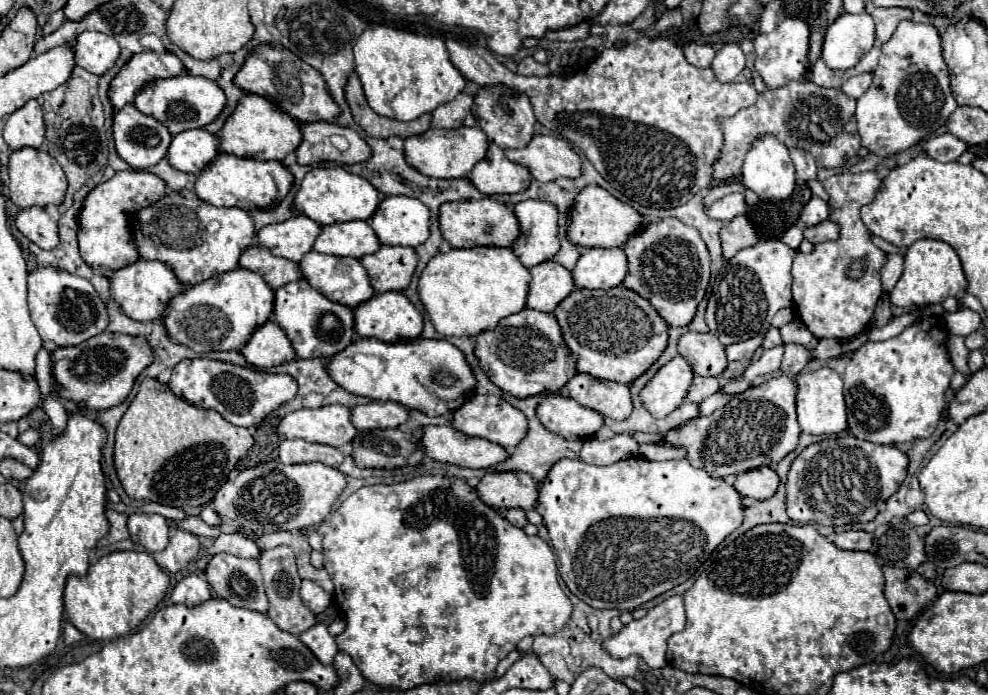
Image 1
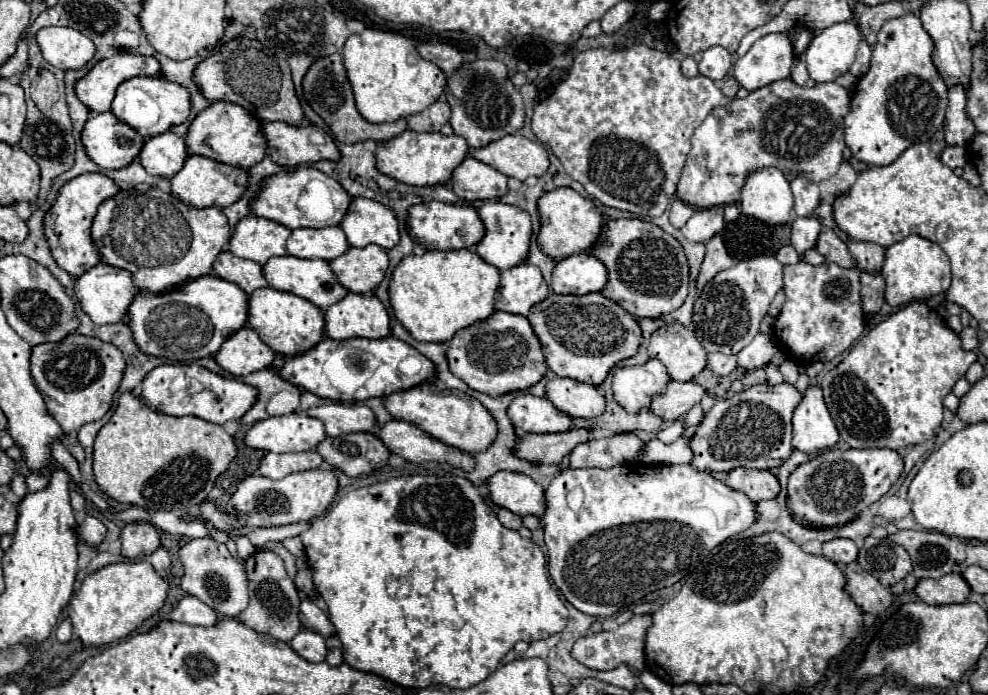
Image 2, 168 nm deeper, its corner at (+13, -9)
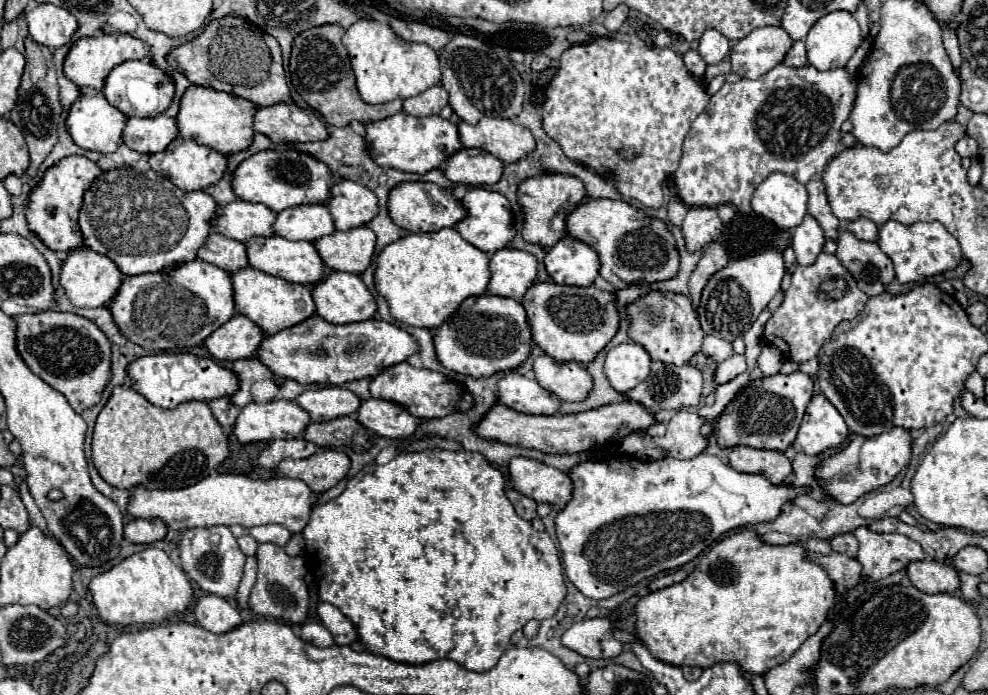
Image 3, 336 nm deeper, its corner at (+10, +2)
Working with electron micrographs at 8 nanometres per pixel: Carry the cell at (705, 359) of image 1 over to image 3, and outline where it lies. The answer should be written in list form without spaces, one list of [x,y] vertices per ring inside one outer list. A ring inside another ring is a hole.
[[[649,292],[635,302],[625,306],[625,314],[629,316],[629,338],[643,346],[651,360],[661,360],[665,364],[683,366],[689,358],[699,352],[705,332],[699,326],[697,314],[691,306],[691,300],[683,294],[675,292]]]

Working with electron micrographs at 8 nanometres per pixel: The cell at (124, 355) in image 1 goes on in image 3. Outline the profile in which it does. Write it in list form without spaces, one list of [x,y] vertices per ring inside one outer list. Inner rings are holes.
[[[45,310],[13,316],[13,320],[17,324],[15,348],[31,372],[61,392],[77,414],[95,406],[111,380],[111,344],[107,336],[91,320],[73,312]]]

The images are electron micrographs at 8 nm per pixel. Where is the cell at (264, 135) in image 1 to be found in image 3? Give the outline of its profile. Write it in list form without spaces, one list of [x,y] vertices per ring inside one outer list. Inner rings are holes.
[[[191,84],[179,100],[179,112],[175,120],[181,138],[195,140],[197,144],[203,144],[227,156],[249,148],[249,144],[253,142],[253,112],[255,104],[245,98]]]

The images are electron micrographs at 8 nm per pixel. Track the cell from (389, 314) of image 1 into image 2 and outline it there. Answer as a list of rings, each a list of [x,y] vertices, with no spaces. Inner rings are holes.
[[[348,293],[326,311],[326,337],[330,339],[386,339],[390,337],[390,315],[376,295]]]

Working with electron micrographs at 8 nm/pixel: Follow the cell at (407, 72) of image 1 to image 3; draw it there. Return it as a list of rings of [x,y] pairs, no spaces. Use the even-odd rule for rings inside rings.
[[[357,20],[345,34],[343,44],[355,72],[357,90],[367,104],[383,104],[395,98],[411,98],[439,84],[441,66],[439,54],[427,44],[413,44],[399,38],[389,24],[377,20]]]

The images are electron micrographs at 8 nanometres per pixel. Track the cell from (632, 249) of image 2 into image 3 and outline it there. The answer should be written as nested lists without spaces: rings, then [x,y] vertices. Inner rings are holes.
[[[585,200],[565,218],[565,230],[599,254],[599,274],[615,288],[625,288],[633,282],[651,284],[667,280],[675,276],[679,268],[675,240],[667,226],[657,218],[645,216],[641,210],[629,206],[625,200]]]

